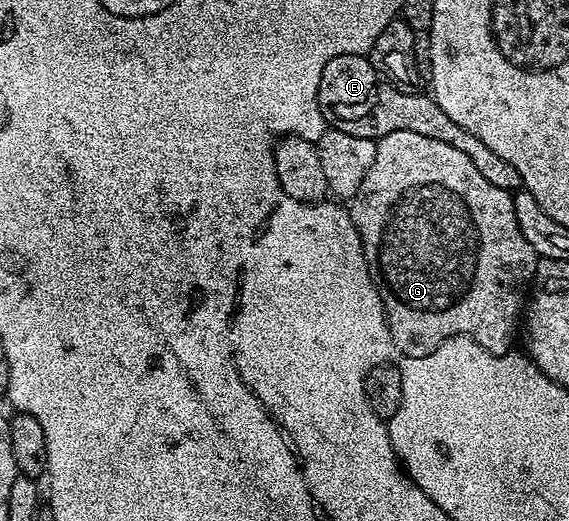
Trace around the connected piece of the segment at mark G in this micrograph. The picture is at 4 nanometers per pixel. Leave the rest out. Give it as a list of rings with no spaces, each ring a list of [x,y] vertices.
[[[395,130],[395,134],[387,134],[377,141],[375,162],[371,162],[371,170],[367,170],[363,186],[359,186],[351,201],[353,225],[357,227],[365,251],[369,278],[372,287],[377,290],[379,303],[385,308],[385,321],[389,323],[387,336],[394,340],[395,347],[405,356],[431,354],[453,336],[470,336],[475,342],[479,342],[479,346],[483,346],[483,350],[503,356],[514,347],[513,339],[519,336],[519,325],[522,323],[523,309],[527,303],[527,289],[533,283],[539,257],[535,250],[531,250],[531,242],[523,238],[523,230],[519,230],[519,218],[515,218],[511,193],[499,186],[491,186],[485,172],[477,169],[477,166],[477,160],[467,158],[463,150],[455,150],[455,146],[447,146],[447,142],[426,138],[424,134],[411,134],[411,130]]]

